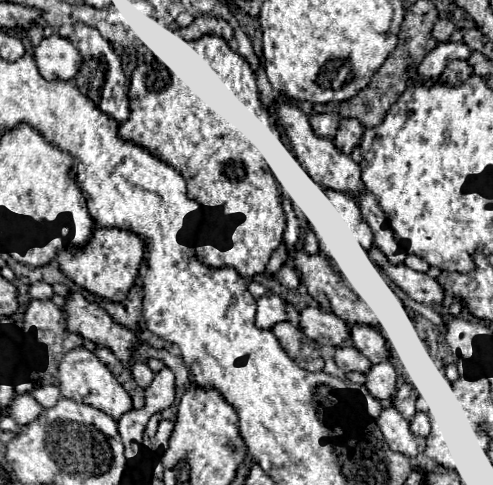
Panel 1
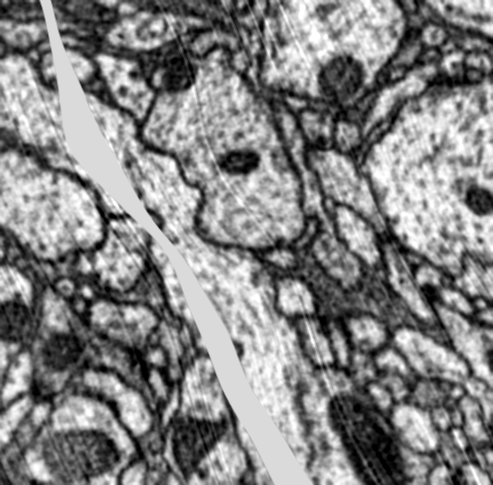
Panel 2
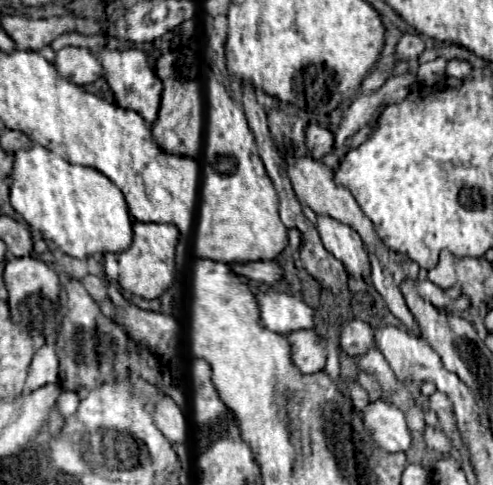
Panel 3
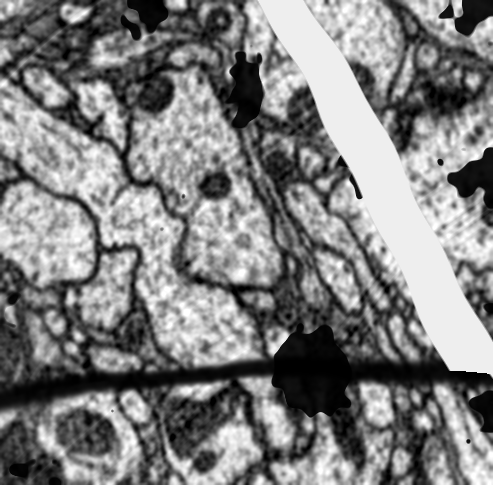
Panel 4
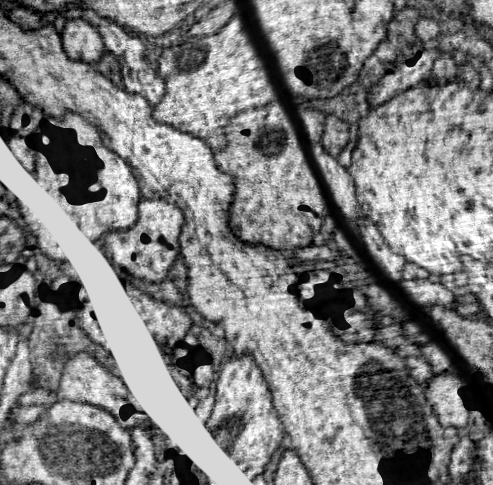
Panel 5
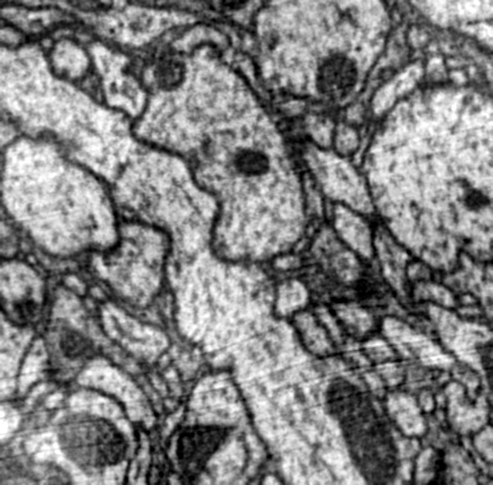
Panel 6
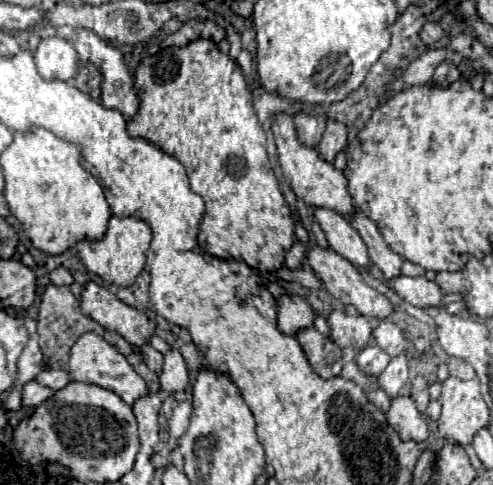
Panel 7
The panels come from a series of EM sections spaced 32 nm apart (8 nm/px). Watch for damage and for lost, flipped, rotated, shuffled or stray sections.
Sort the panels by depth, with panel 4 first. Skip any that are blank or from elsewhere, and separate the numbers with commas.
4, 3, 2, 6, 5, 7, 1

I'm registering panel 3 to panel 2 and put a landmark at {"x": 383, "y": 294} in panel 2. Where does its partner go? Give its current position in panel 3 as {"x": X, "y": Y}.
{"x": 368, "y": 295}

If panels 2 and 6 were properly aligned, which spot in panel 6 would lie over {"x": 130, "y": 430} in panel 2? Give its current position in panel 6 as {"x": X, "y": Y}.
{"x": 138, "y": 427}

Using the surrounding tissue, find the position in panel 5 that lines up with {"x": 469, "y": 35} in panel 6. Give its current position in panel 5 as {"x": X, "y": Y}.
{"x": 483, "y": 28}

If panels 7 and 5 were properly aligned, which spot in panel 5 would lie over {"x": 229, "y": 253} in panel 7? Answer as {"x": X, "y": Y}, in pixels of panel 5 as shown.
{"x": 260, "y": 238}

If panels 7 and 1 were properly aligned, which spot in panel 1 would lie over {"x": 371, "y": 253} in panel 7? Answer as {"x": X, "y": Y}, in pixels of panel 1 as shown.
{"x": 378, "y": 242}

